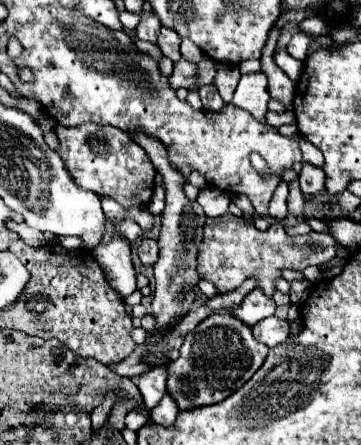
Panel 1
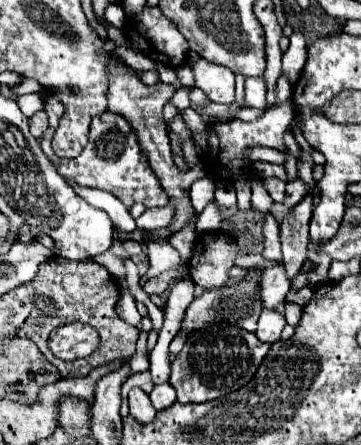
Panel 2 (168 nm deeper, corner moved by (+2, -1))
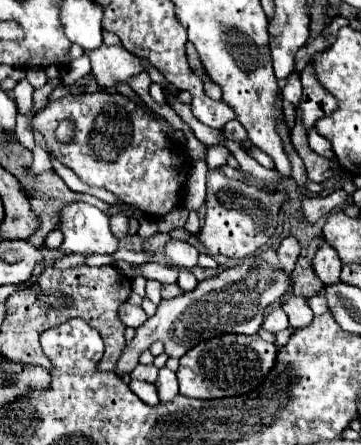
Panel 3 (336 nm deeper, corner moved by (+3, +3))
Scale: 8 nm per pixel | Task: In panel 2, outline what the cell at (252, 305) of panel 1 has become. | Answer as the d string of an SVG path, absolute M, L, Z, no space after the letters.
M282 264L266 268L260 278L260 298L266 310L276 310L280 302L284 302L290 290L290 280L282 268Z

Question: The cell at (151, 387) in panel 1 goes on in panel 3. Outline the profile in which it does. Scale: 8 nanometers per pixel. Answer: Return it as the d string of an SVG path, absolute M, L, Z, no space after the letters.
M181 270L179 272L179 280L177 280L177 284L183 288L183 292L191 292L195 286L197 286L197 278L195 278L195 274L193 272L189 272L189 270Z

